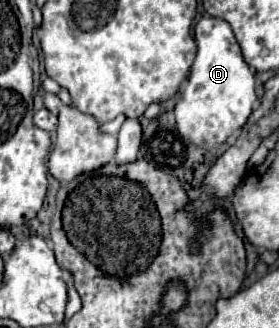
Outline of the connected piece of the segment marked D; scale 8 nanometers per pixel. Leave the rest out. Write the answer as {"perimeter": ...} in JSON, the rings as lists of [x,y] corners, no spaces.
{"perimeter":[[[212,16],[200,18],[194,28],[194,40],[198,52],[188,80],[176,100],[176,128],[186,140],[196,146],[224,144],[228,136],[232,136],[246,124],[252,106],[258,100],[256,80],[250,66],[244,62],[240,44],[226,20]]]}

